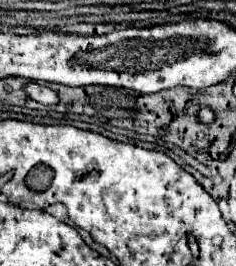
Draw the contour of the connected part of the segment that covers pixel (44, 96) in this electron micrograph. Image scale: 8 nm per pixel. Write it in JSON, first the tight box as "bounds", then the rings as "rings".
{"bounds":[23,82,59,106],"rings":[[[27,82],[27,84],[23,86],[23,90],[25,90],[25,94],[27,94],[29,98],[33,98],[33,100],[45,104],[45,106],[53,106],[53,104],[59,102],[57,94],[55,94],[51,88],[47,88],[47,86],[43,86],[43,84],[37,84],[37,82]]]}

